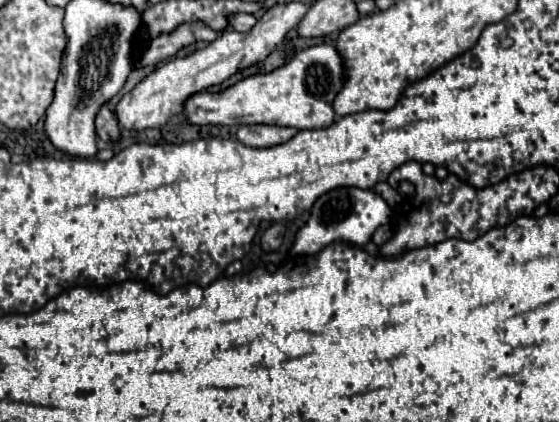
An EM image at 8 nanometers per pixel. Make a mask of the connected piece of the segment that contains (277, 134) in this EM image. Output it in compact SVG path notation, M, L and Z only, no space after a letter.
M241 125L237 131L237 139L249 147L273 147L289 141L295 135L297 129L277 125Z

